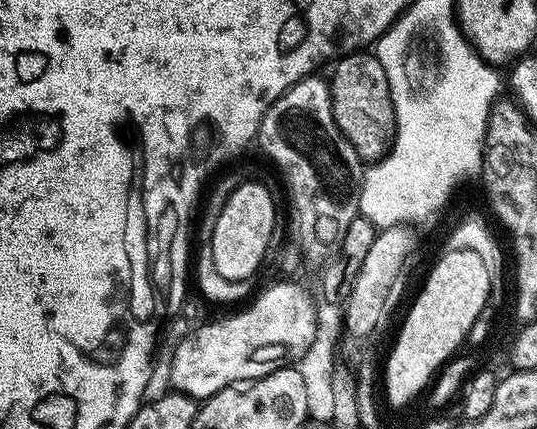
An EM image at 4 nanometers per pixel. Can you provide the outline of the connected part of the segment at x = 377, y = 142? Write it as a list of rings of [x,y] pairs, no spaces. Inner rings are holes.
[[[356,52],[345,54],[334,63],[329,85],[331,88],[331,107],[335,123],[340,132],[353,144],[364,163],[374,164],[384,158],[395,144],[395,109],[391,99],[391,85],[385,76],[385,68],[381,68],[381,60],[377,60],[374,53]]]

